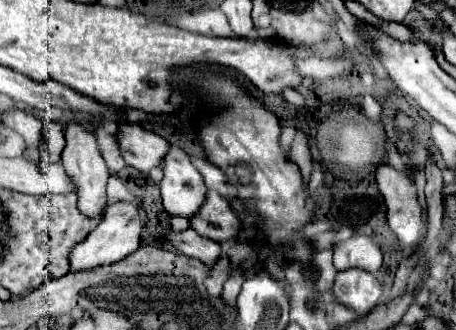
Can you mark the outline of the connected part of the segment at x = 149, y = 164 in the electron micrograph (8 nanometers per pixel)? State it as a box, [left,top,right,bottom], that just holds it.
[116,120,168,172]

